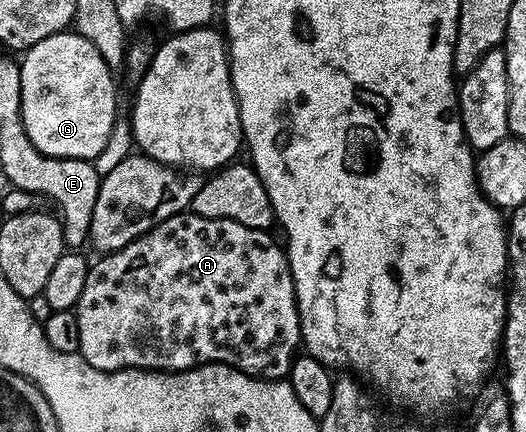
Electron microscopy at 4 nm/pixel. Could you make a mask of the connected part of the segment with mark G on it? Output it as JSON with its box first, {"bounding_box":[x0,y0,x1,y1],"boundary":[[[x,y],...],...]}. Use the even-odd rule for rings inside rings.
{"bounding_box":[20,30,117,161],"boundary":[[[68,30],[66,32],[58,32],[49,38],[41,38],[41,42],[37,42],[32,48],[28,48],[22,53],[20,68],[21,80],[21,102],[20,114],[23,116],[24,130],[27,131],[29,138],[32,140],[33,146],[47,156],[56,156],[65,159],[85,159],[92,161],[105,149],[105,144],[109,142],[110,132],[114,128],[117,117],[115,110],[115,80],[113,71],[106,64],[105,59],[98,53],[97,47],[93,43],[87,41],[79,32]]]}

